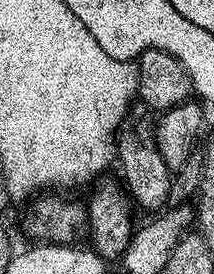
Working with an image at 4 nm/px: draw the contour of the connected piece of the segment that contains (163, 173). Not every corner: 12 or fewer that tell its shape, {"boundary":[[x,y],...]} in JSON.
{"boundary":[[132,104],[117,130],[117,169],[135,205],[171,201],[156,114]]}

